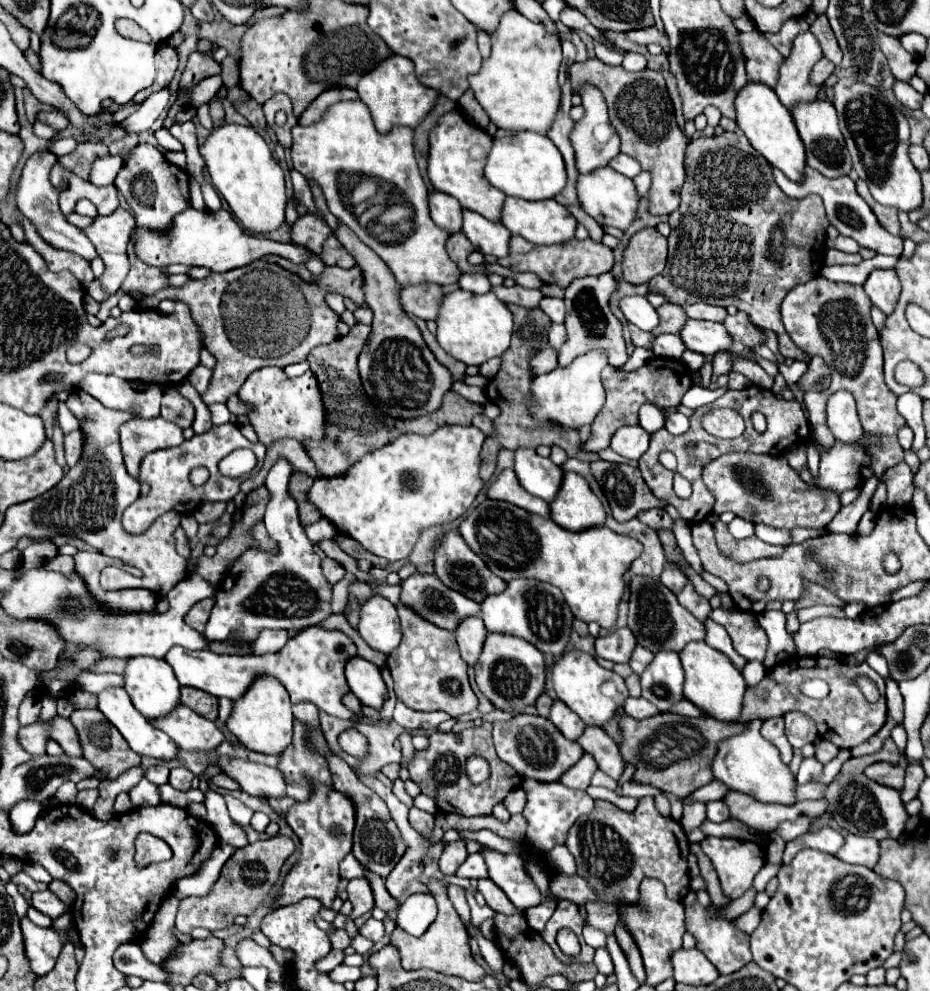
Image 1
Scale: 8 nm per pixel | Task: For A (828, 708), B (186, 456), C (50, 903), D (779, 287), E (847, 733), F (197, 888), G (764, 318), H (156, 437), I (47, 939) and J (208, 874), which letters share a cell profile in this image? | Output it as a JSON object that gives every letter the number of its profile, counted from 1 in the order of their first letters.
{"A":1,"B":2,"C":3,"D":4,"E":1,"F":5,"G":4,"H":6,"I":7,"J":5}

